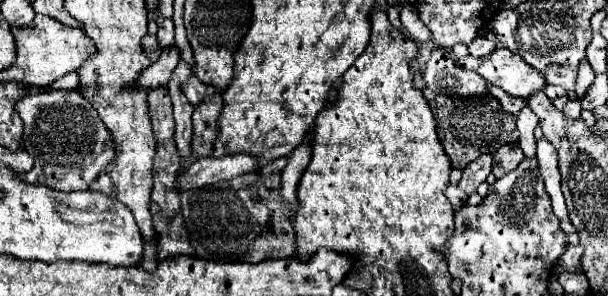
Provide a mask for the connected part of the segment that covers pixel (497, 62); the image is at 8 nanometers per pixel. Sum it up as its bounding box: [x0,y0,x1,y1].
[455,49,547,97]

